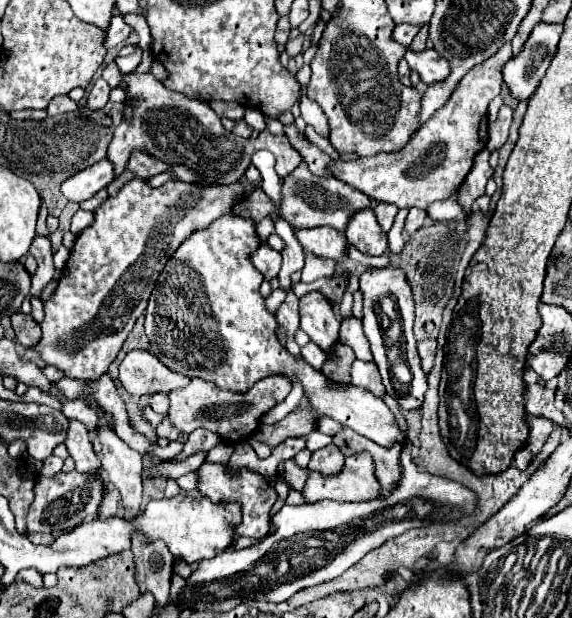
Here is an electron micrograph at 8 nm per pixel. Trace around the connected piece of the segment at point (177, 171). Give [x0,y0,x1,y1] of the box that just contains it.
[103,63,301,187]

